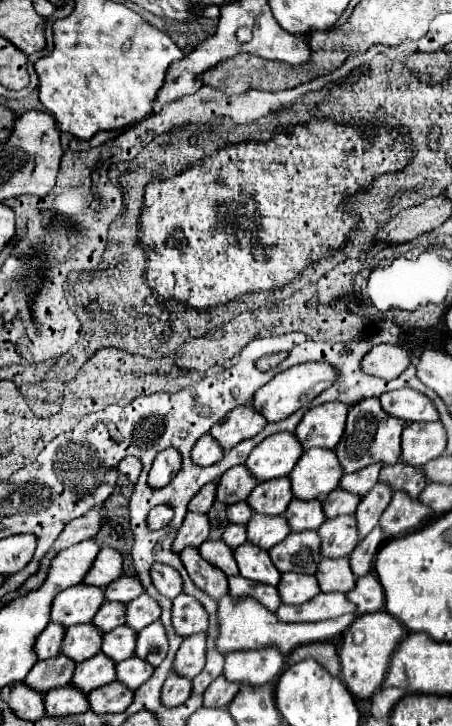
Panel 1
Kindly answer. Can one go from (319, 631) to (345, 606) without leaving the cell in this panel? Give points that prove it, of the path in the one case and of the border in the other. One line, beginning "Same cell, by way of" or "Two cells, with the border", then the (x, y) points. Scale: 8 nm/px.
Two cells, with the border (275, 613), (277, 619), (283, 623), (314, 623), (321, 622), (322, 620), (335, 620), (340, 618), (340, 616), (345, 616), (349, 613), (354, 613)

